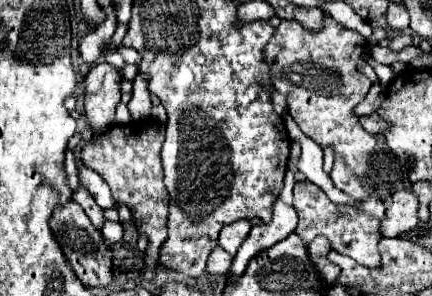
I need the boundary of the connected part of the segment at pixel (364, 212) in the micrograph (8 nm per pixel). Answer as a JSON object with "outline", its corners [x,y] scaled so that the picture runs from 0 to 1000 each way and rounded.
{"outline":[[[683,615],[683,642],[678,642],[678,696],[692,723],[692,764],[688,764],[688,791],[701,797],[701,811],[715,824],[729,797],[748,791],[762,804],[766,838],[785,858],[799,858],[808,872],[817,872],[822,885],[831,885],[836,899],[850,905],[873,905],[882,899],[882,858],[873,851],[873,818],[882,811],[882,784],[877,784],[877,757],[891,736],[891,696],[877,669],[859,662],[854,676],[836,682],[831,703],[813,703],[813,696],[780,696],[766,676],[757,676],[752,649],[743,649],[743,635],[734,635],[720,615]]]}

